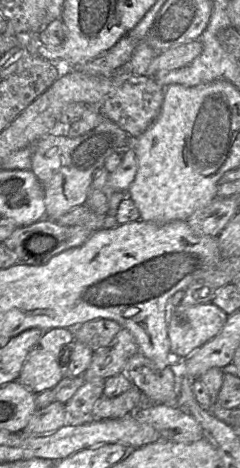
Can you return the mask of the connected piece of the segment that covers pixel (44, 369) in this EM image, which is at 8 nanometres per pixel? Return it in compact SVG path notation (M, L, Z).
M54 328L44 331L38 343L29 352L21 369L18 381L33 393L53 389L64 377L63 366L59 364L63 347L75 341L73 331L76 328Z

